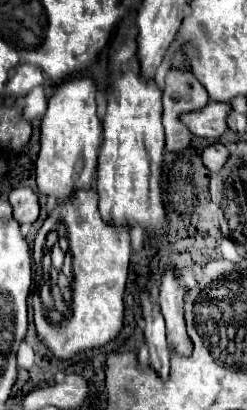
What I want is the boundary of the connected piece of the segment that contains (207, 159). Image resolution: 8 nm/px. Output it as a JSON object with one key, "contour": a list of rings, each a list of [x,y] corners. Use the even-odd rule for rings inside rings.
{"contour":[[[217,142],[217,144],[211,144],[211,146],[207,146],[207,148],[203,150],[203,164],[205,164],[211,172],[215,172],[215,170],[221,170],[221,168],[223,168],[227,156],[229,156],[227,148]]]}

